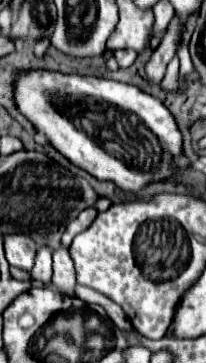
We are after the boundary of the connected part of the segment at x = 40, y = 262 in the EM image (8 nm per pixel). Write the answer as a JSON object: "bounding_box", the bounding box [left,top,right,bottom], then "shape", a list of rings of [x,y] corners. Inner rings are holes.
{"bounding_box":[32,246,52,284],"shape":[[[40,246],[38,252],[36,252],[36,258],[34,258],[34,268],[32,268],[32,278],[34,280],[40,280],[44,284],[50,282],[52,278],[52,248],[50,246]]]}

